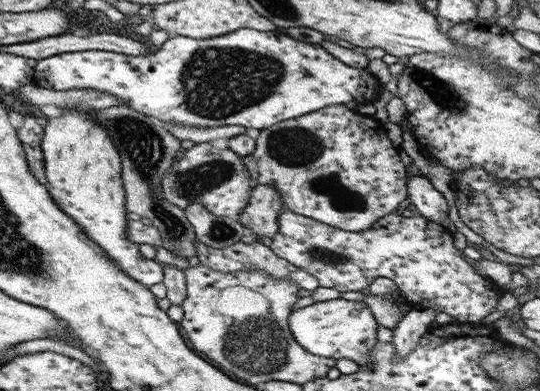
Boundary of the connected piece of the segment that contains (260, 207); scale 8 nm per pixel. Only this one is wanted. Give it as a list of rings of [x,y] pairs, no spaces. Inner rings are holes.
[[[256,184],[243,211],[236,218],[243,228],[249,228],[255,234],[257,240],[263,236],[271,238],[278,232],[277,217],[282,210],[281,205],[283,200],[273,186]]]

